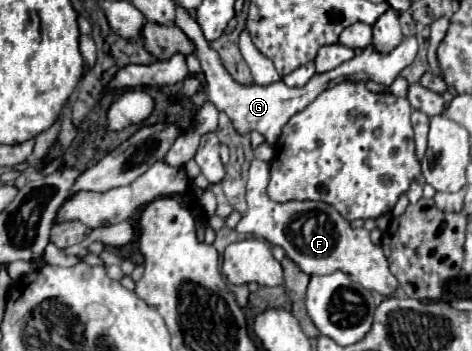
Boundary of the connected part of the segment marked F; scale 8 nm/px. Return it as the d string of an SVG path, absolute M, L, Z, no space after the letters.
M252 160L248 170L248 210L238 222L240 234L252 234L270 244L278 244L286 250L286 256L294 260L306 274L332 274L336 270L352 276L354 282L382 296L392 296L398 288L396 276L388 268L388 260L378 244L372 244L366 228L352 228L350 222L326 202L272 202L266 194L270 182L270 164Z

